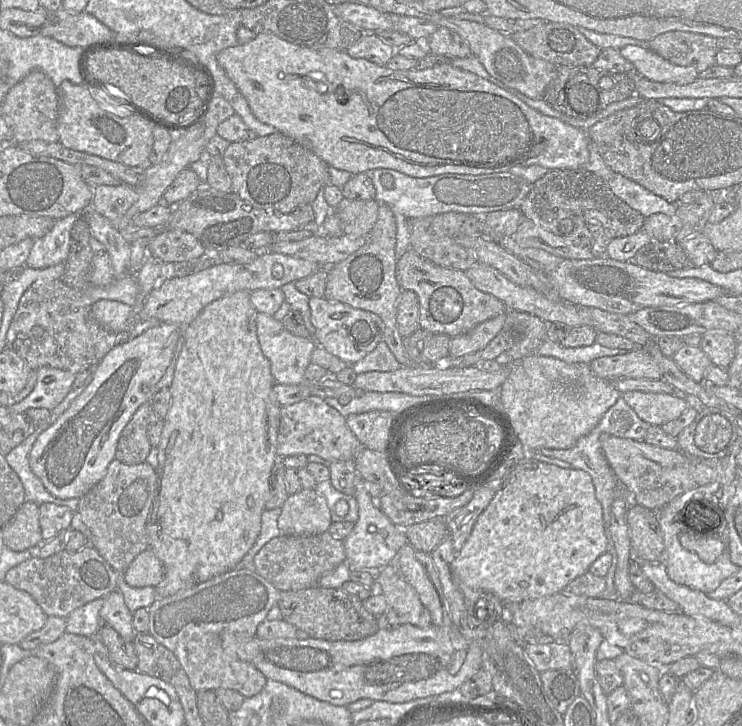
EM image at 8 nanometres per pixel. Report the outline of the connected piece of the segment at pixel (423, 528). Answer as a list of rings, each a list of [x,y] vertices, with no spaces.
[[[431,519],[404,529],[410,544],[415,550],[429,553],[449,536],[444,519]]]

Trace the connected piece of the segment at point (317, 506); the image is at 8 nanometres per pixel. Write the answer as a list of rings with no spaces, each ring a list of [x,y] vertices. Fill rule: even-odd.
[[[314,489],[288,496],[281,507],[278,528],[282,535],[312,536],[328,531],[332,523],[326,499]]]

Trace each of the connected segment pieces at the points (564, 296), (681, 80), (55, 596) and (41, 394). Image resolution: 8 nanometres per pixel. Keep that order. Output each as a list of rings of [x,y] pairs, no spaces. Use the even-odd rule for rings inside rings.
[[[607,256],[565,259],[556,270],[546,275],[561,300],[628,316],[646,307],[715,301],[724,294],[722,288],[701,279],[674,278],[645,269],[634,261],[621,262]]]
[[[627,45],[619,50],[621,55],[631,62],[638,77],[659,83],[686,85],[698,78],[694,67],[674,65],[649,48]]]
[[[91,545],[77,552],[63,550],[46,558],[33,557],[8,570],[4,581],[27,592],[47,616],[66,618],[73,610],[117,589],[117,571]]]
[[[52,367],[37,370],[37,381],[30,394],[18,403],[11,402],[14,413],[24,413],[30,408],[46,408],[52,411],[71,390],[75,374]]]

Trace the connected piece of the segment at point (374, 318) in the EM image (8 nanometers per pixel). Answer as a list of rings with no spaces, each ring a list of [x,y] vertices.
[[[324,297],[309,298],[309,307],[317,346],[349,365],[364,358],[383,339],[384,323],[378,315],[370,311],[356,309],[341,302],[330,302]]]

